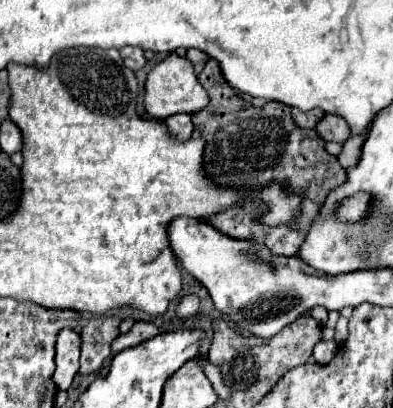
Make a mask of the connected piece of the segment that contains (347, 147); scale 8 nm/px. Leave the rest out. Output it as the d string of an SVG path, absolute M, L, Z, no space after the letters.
M365 132L365 134L359 134L357 138L349 138L349 140L343 144L343 152L339 154L339 162L341 162L343 168L357 166L359 156L361 156L361 146L365 144L365 138L367 138L367 132Z

